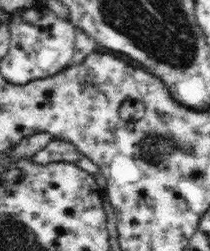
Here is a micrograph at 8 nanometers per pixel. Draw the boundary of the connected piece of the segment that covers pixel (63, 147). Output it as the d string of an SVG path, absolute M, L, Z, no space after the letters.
M54 138L46 148L39 150L32 156L34 164L45 165L51 162L70 162L88 174L94 175L99 172L98 166L94 164L85 154L82 154L74 144Z

